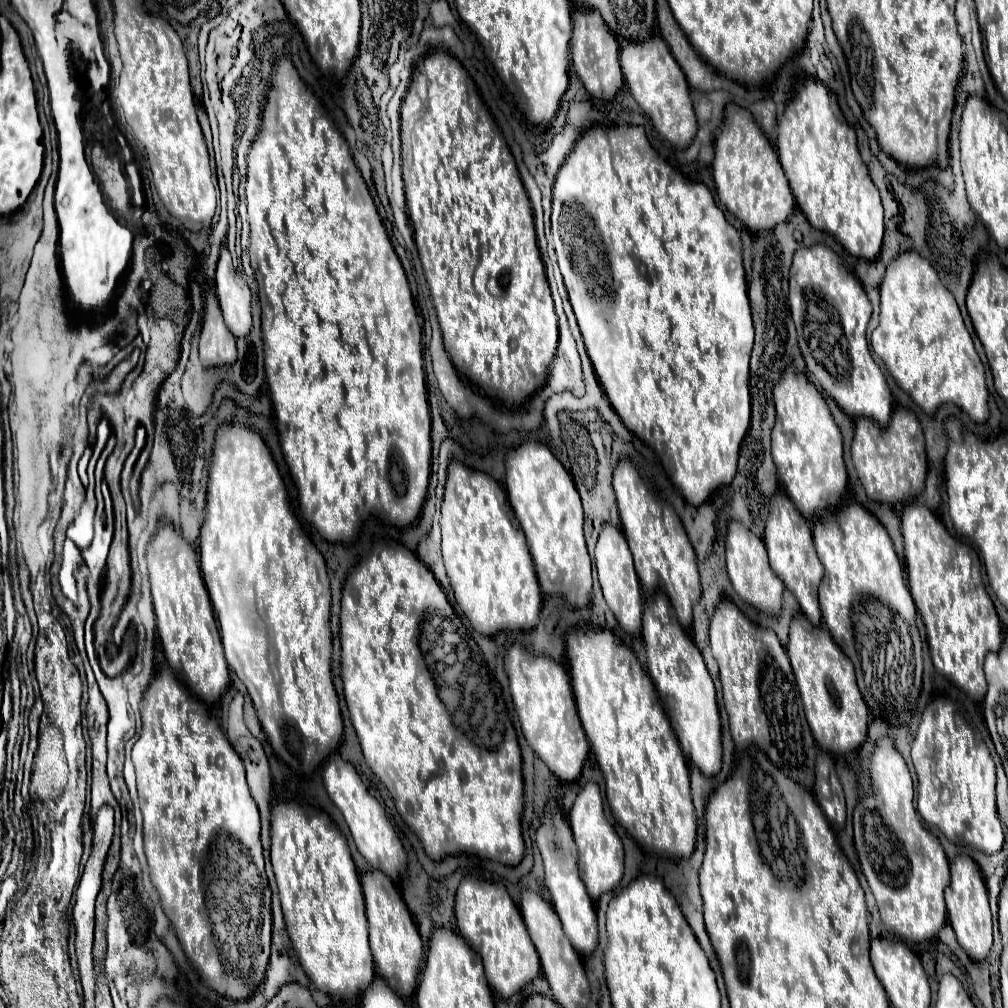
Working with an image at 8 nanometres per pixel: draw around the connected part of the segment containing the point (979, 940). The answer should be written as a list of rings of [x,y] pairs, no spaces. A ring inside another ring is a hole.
[[[970,856],[954,858],[954,862],[950,864],[950,872],[952,872],[952,880],[944,892],[946,908],[948,908],[948,922],[952,928],[956,928],[956,940],[966,950],[966,954],[974,962],[982,962],[986,960],[992,948],[992,916],[990,916],[988,892],[986,892],[984,880]]]

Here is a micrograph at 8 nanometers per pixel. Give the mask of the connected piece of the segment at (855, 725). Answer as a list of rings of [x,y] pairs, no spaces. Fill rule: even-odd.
[[[796,614],[790,622],[786,652],[804,702],[806,720],[818,746],[834,756],[858,750],[868,734],[868,706],[858,692],[854,666],[834,644],[830,632],[812,626],[804,614]]]

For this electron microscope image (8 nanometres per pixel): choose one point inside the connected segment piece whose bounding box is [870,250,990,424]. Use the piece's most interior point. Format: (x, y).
(921, 338)

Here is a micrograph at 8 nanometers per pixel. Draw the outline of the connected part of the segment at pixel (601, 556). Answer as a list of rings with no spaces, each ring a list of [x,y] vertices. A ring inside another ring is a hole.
[[[604,526],[604,530],[598,536],[596,542],[596,570],[598,570],[598,580],[602,584],[602,592],[606,598],[608,608],[614,612],[618,624],[628,632],[628,634],[638,634],[642,628],[642,594],[640,594],[640,582],[632,564],[632,554],[626,544],[624,534],[614,528],[614,526]]]

